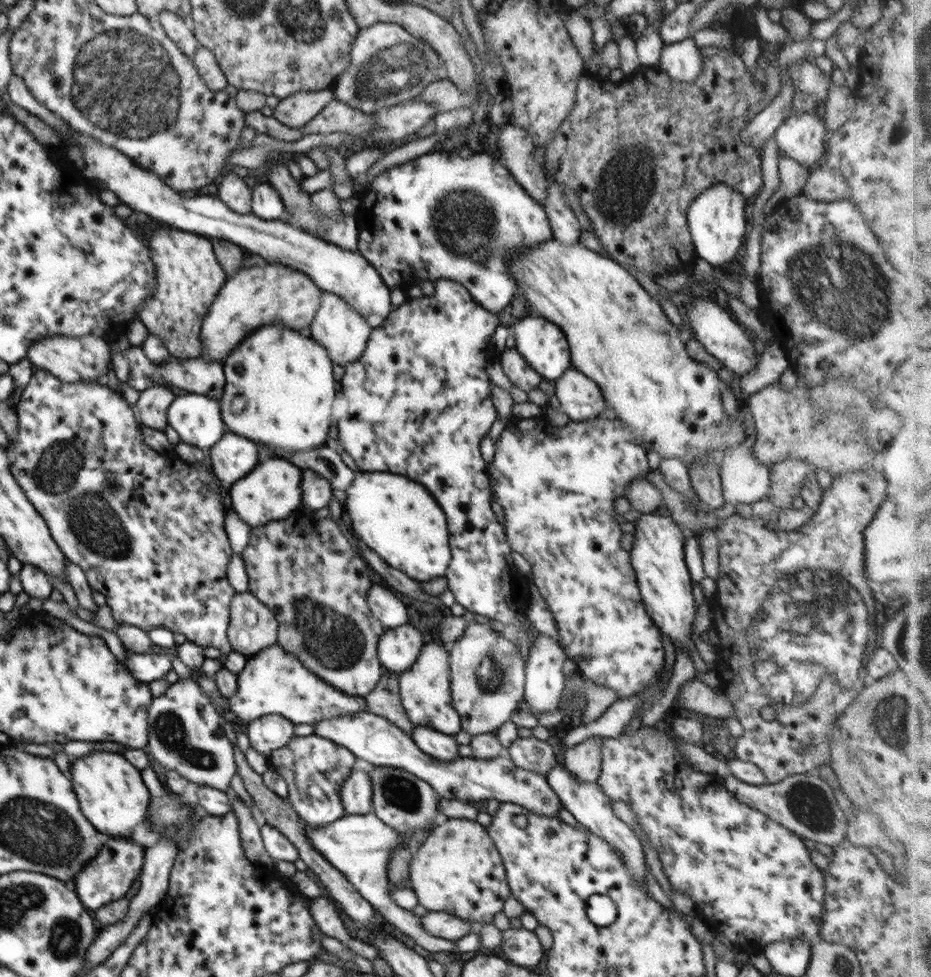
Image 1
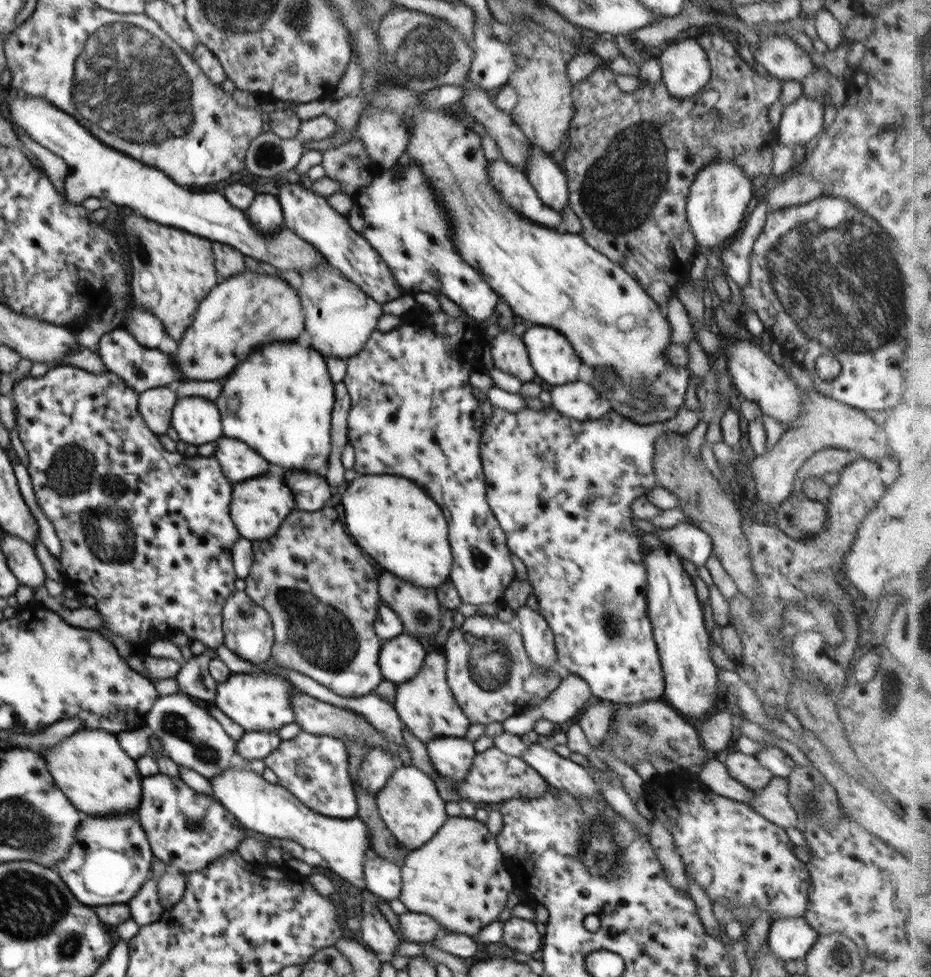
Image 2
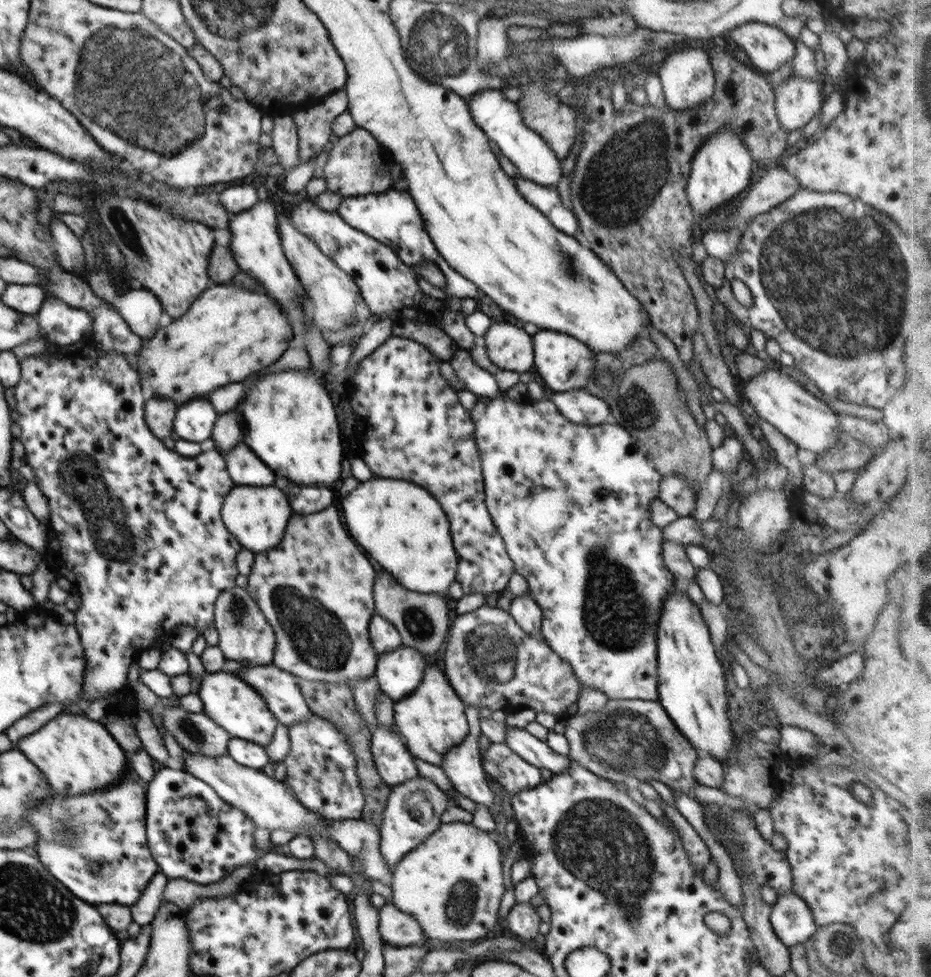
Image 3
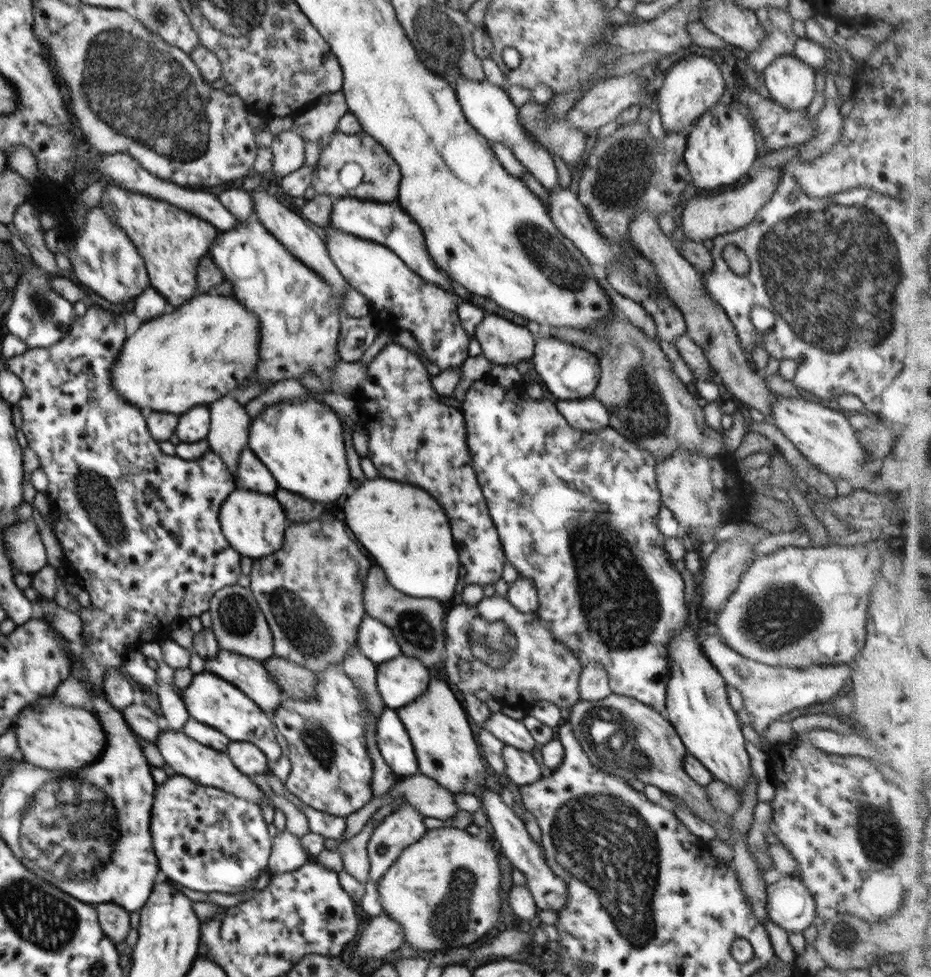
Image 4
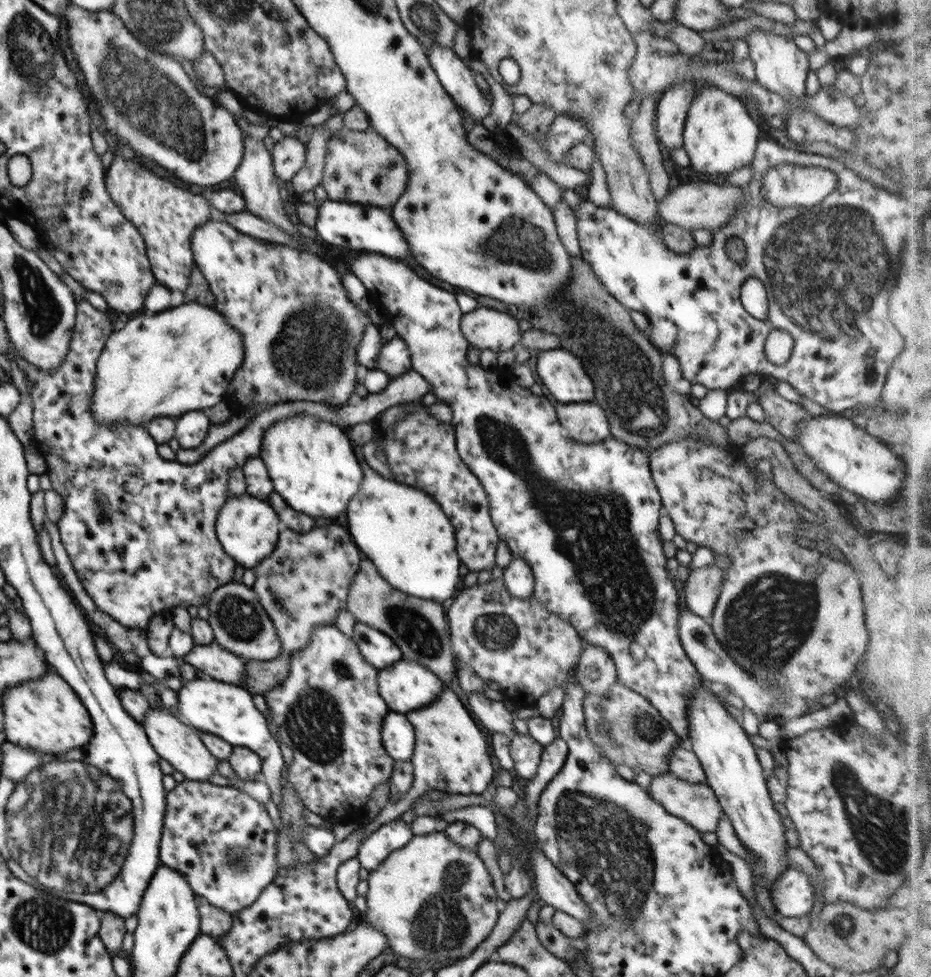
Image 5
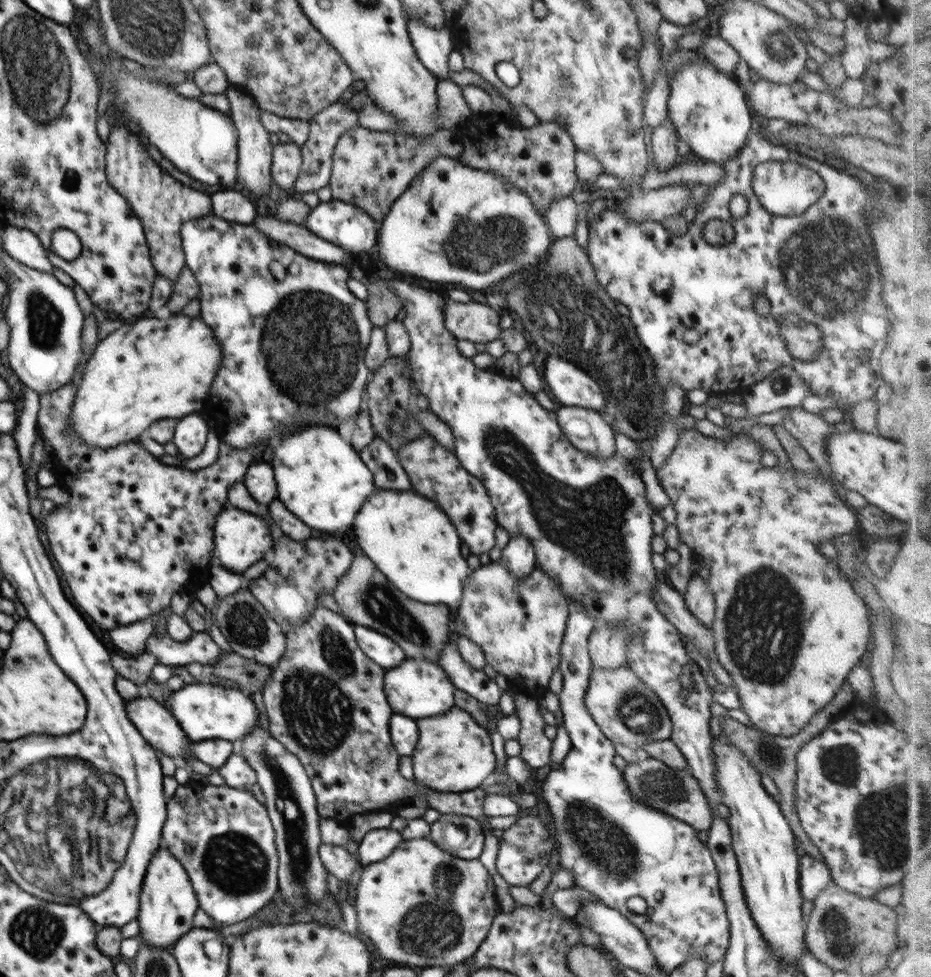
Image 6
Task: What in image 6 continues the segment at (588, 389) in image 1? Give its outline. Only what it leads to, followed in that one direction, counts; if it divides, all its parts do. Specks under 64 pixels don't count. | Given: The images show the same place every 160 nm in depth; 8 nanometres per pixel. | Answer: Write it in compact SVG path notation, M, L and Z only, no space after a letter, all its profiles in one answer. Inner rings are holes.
M560 408L557 421L567 439L591 457L607 459L614 456L615 430L598 411L584 408Z

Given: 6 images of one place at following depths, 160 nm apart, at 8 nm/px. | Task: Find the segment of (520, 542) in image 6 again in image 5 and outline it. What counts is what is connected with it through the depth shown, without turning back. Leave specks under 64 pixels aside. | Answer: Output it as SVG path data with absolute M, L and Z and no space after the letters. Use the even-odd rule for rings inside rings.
M519 556L503 569L503 582L508 592L516 598L524 599L533 594L535 578L530 565Z

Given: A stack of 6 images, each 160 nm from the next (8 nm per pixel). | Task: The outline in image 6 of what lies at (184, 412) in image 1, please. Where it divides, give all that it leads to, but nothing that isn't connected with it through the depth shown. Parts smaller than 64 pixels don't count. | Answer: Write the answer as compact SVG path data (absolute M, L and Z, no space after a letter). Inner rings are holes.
M192 413L177 422L172 442L177 446L178 453L191 459L203 451L209 431L206 421Z

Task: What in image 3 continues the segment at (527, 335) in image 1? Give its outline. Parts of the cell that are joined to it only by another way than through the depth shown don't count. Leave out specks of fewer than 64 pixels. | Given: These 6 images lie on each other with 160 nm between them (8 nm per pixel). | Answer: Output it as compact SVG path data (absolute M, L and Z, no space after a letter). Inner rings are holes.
M542 330L533 337L534 368L542 380L554 392L574 391L585 388L588 379L594 373L597 358L592 349L573 336Z

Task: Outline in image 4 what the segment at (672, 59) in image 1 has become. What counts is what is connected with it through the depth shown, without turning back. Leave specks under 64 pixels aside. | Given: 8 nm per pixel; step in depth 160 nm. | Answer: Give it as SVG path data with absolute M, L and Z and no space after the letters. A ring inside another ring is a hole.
M702 55L683 57L667 71L662 87L653 92L653 96L661 116L662 126L669 133L670 131L678 132L682 129L688 129L688 126L692 126L709 108L718 103L724 94L726 84L715 59Z

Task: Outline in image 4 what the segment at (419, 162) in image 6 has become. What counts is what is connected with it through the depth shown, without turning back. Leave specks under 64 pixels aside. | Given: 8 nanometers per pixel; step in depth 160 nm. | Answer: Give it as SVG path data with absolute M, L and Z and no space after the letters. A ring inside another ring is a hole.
M360 129L354 134L344 134L342 132L334 132L330 142L322 149L319 156L319 161L316 165L316 172L318 178L322 181L320 194L330 195L331 197L338 198L355 198L355 199L366 199L370 201L390 202L396 201L399 195L399 182L401 179L401 172L399 164L389 155L387 150L382 148L380 142L374 140L366 131ZM346 164L358 164L364 172L363 178L360 178L360 182L346 182L342 184L342 180L338 178L338 174Z

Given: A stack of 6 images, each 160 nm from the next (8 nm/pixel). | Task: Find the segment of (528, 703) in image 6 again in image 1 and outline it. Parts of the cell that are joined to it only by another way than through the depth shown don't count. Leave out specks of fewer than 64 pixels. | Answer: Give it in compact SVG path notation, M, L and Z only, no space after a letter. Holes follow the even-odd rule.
M368 710L356 715L324 719L314 725L314 735L332 740L335 744L350 750L354 756L375 766L406 770L430 784L430 787L444 799L473 802L496 798L501 803L519 804L530 812L542 816L558 816L560 808L563 807L546 777L516 767L505 753L490 759L458 757L454 760L441 761L419 750L411 736L402 732L398 726Z

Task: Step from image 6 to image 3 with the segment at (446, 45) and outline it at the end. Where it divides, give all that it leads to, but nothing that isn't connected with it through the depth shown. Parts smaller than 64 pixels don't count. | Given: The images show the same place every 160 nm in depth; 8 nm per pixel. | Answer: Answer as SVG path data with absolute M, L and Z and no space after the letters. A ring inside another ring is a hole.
M497 85L485 88L469 101L469 111L475 123L490 140L496 142L503 155L518 169L519 174L526 180L531 180L540 186L556 189L563 176L561 161L549 147L549 144L524 124L517 103L506 100L504 90L501 90Z

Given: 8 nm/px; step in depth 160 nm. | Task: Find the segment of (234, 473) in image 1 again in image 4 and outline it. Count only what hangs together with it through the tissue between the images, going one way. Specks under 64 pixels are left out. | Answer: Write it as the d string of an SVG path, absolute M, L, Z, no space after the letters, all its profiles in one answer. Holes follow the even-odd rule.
M245 448L239 456L236 469L239 487L262 494L276 492L278 483L266 465L254 454L253 449Z

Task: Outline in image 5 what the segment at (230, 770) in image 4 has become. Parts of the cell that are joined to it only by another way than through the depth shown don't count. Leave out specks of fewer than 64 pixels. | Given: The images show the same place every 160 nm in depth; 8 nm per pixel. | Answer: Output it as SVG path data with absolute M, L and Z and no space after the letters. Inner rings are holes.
M151 708L148 709L142 726L158 757L167 760L174 770L182 773L187 780L208 781L210 776L216 774L220 760L208 752L194 727L182 724L170 712Z

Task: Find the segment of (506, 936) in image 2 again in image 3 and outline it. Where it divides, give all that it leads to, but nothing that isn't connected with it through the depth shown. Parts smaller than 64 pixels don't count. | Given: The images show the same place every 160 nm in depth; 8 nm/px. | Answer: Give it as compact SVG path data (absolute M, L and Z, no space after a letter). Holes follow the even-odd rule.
M517 902L506 915L508 930L516 938L523 938L528 943L531 938L538 936L538 925L541 919L534 907L529 902Z

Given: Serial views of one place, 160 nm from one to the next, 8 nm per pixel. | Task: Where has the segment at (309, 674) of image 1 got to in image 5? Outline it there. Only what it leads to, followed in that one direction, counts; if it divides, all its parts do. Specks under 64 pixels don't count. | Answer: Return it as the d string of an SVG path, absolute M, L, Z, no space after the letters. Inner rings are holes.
M196 678L184 681L178 693L178 717L182 724L194 727L198 732L206 732L226 740L232 747L250 748L262 759L262 781L268 785L272 802L281 806L280 778L282 775L283 759L278 742L268 730L267 719L259 712L252 701L253 693L246 688L220 682L212 678Z

